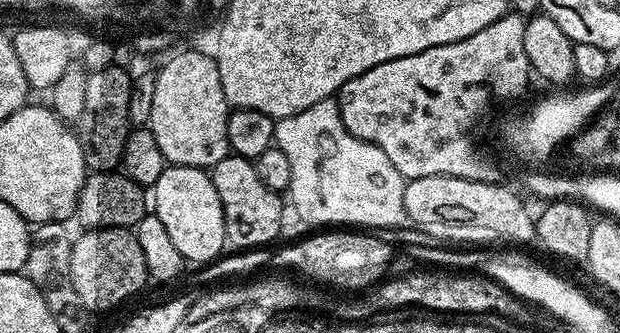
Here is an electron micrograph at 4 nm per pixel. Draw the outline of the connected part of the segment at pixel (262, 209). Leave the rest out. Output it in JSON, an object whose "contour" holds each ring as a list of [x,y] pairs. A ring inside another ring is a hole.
{"contour":[[[232,152],[211,167],[211,177],[215,192],[219,192],[228,245],[233,248],[268,247],[268,242],[281,230],[282,195],[260,182],[250,159],[240,158]]]}

